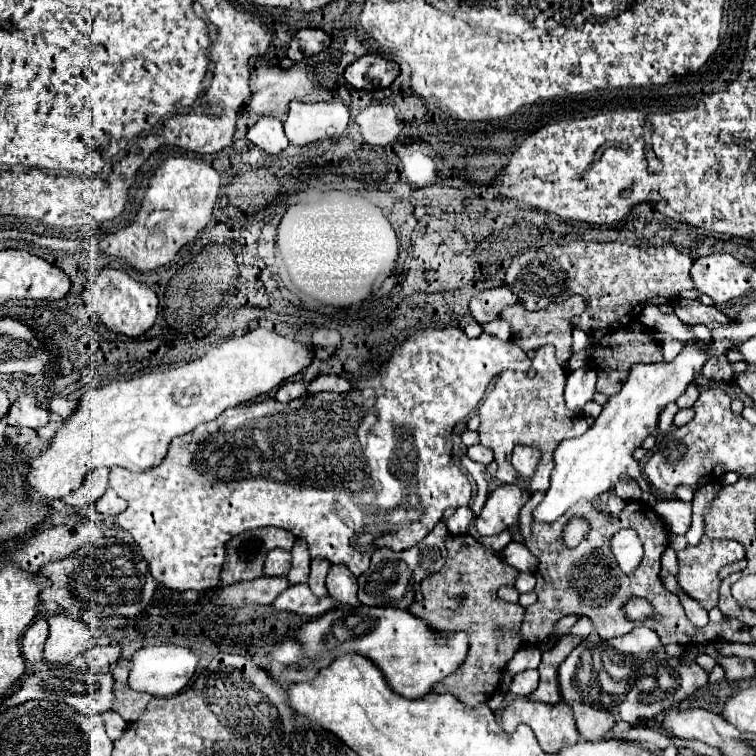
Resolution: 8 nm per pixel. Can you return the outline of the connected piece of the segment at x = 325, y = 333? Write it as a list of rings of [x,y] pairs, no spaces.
[[[321,328],[313,334],[313,346],[317,346],[317,348],[335,348],[335,346],[339,346],[339,342],[341,342],[341,336],[335,330]]]

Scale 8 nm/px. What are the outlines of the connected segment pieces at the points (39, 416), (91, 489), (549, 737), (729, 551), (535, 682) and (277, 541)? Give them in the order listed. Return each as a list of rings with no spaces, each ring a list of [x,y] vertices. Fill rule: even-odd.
[[[21,394],[17,402],[9,408],[7,422],[11,426],[29,426],[29,428],[41,428],[49,422],[49,412],[45,406],[41,406],[33,394]]]
[[[109,468],[89,472],[81,484],[81,490],[77,490],[71,498],[63,498],[65,504],[71,504],[71,506],[95,504],[107,490],[107,476],[109,476]]]
[[[517,698],[511,706],[503,708],[503,716],[501,716],[501,722],[503,722],[503,730],[505,732],[515,732],[519,724],[527,724],[541,748],[547,752],[547,754],[555,754],[559,752],[561,748],[565,746],[571,746],[579,740],[579,732],[577,732],[577,726],[575,726],[575,720],[573,720],[573,708],[567,704],[567,702],[557,702],[555,706],[551,704],[541,704],[541,702],[531,702],[527,698]]]
[[[703,536],[697,546],[687,546],[685,550],[677,552],[677,564],[679,564],[677,582],[685,590],[687,596],[691,596],[695,602],[699,602],[701,608],[711,610],[715,606],[715,598],[717,598],[717,592],[719,592],[719,584],[721,584],[719,578],[717,578],[717,572],[727,564],[743,560],[743,556],[745,556],[745,548],[739,542],[711,540],[711,538]]]
[[[527,670],[527,672],[517,674],[511,680],[509,692],[515,694],[515,696],[529,696],[537,686],[539,686],[539,672],[537,670]]]
[[[257,528],[231,538],[225,548],[221,584],[237,584],[259,578],[263,574],[267,552],[273,548],[291,550],[293,542],[293,534],[281,528]]]

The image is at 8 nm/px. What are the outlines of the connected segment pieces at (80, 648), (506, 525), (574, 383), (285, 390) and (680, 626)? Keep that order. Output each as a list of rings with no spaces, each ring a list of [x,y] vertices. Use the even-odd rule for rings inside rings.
[[[51,616],[43,658],[51,664],[71,664],[89,648],[89,644],[93,644],[93,636],[81,620],[73,620],[69,616]]]
[[[507,484],[495,488],[475,520],[477,532],[481,536],[493,536],[505,530],[517,530],[519,510],[529,498],[531,494],[519,484]]]
[[[587,366],[569,372],[565,386],[565,406],[573,412],[581,412],[595,394],[595,380],[597,374]]]
[[[297,380],[297,382],[285,382],[285,384],[277,390],[275,398],[281,403],[287,403],[289,400],[297,398],[297,396],[303,396],[306,394],[306,384],[307,383],[303,382],[303,380]]]
[[[581,500],[581,504],[575,504],[573,508],[569,508],[569,512],[565,512],[565,516],[561,516],[555,522],[541,523],[533,520],[531,536],[525,542],[525,546],[531,550],[531,554],[539,562],[537,564],[539,576],[535,576],[537,578],[537,586],[535,586],[537,602],[527,608],[525,620],[521,624],[521,642],[527,646],[537,646],[541,642],[547,642],[553,636],[555,624],[567,614],[587,616],[593,622],[595,632],[603,640],[623,636],[637,624],[637,622],[627,620],[627,616],[623,612],[625,602],[633,596],[645,598],[647,602],[651,602],[651,606],[653,606],[651,620],[657,620],[657,624],[661,624],[661,628],[657,628],[657,634],[661,638],[661,644],[665,644],[665,646],[667,644],[683,644],[683,646],[703,644],[703,642],[715,640],[717,636],[721,640],[725,638],[729,642],[745,642],[745,644],[755,642],[749,634],[749,628],[735,618],[723,618],[721,624],[709,622],[703,628],[697,628],[687,620],[679,598],[675,594],[667,592],[661,584],[659,560],[661,560],[663,550],[667,548],[667,530],[665,530],[665,524],[661,524],[661,518],[645,502],[629,502],[619,516],[609,516],[609,514],[595,510],[591,502]],[[571,516],[585,516],[591,522],[591,532],[583,538],[583,542],[577,548],[567,548],[561,542],[563,524]],[[621,528],[635,530],[637,536],[641,538],[641,544],[645,550],[639,568],[631,574],[621,572],[617,560],[609,552],[609,540]]]

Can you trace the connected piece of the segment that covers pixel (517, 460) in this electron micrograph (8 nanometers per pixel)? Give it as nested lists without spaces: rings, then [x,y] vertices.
[[[516,446],[513,450],[512,464],[518,470],[520,477],[531,477],[541,460],[541,452],[529,446]]]

